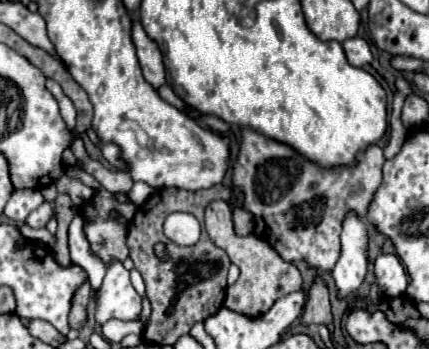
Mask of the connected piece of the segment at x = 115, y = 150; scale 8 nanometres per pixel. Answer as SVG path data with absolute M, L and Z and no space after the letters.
M89 129L87 131L87 135L89 135L89 139L101 149L101 153L103 153L103 157L111 163L111 165L115 165L115 167L123 167L123 163L121 163L121 159L119 159L119 147L117 145L113 145L113 143L109 143L109 145L103 145L97 137L95 137L95 133L93 133L93 129Z

